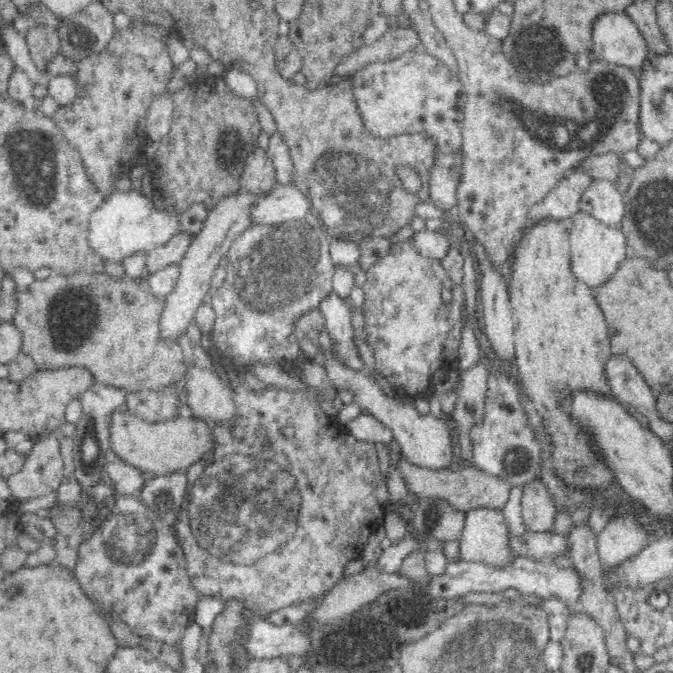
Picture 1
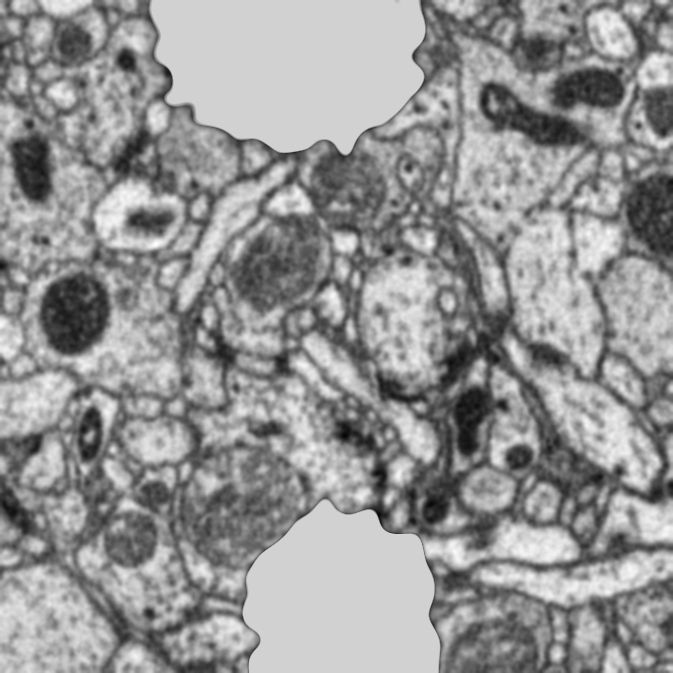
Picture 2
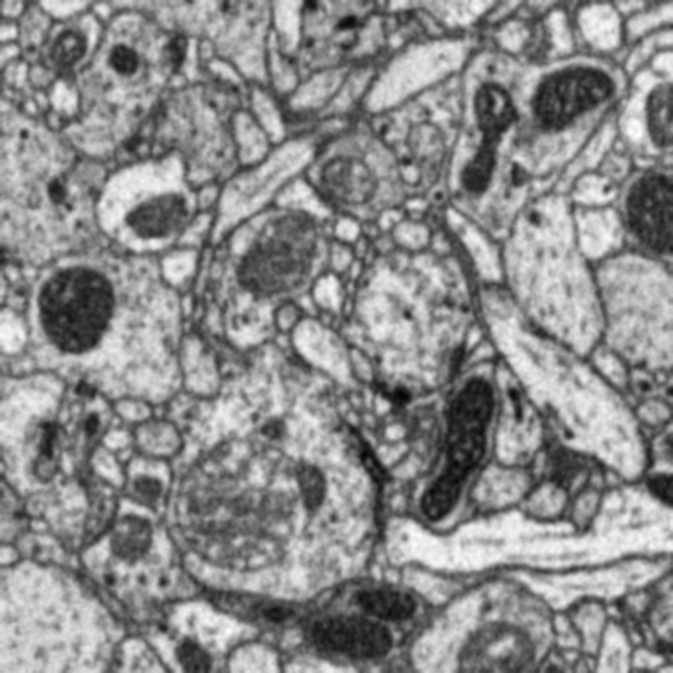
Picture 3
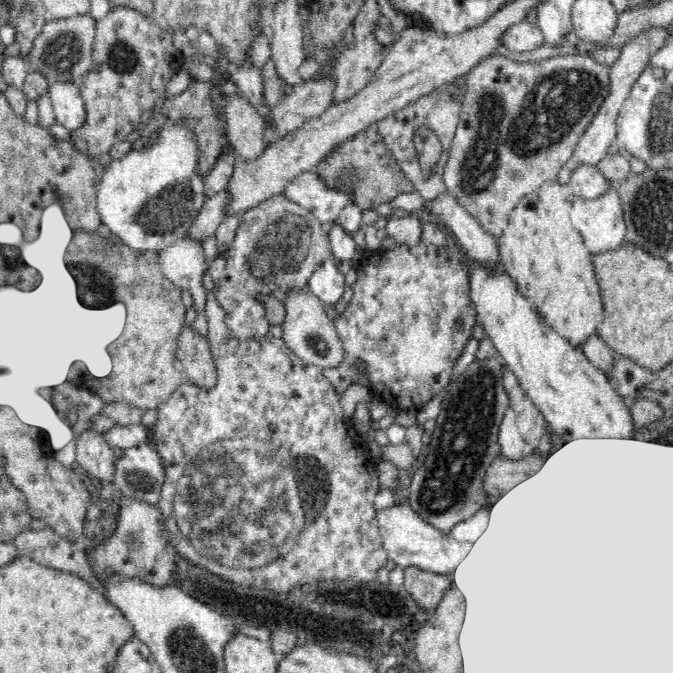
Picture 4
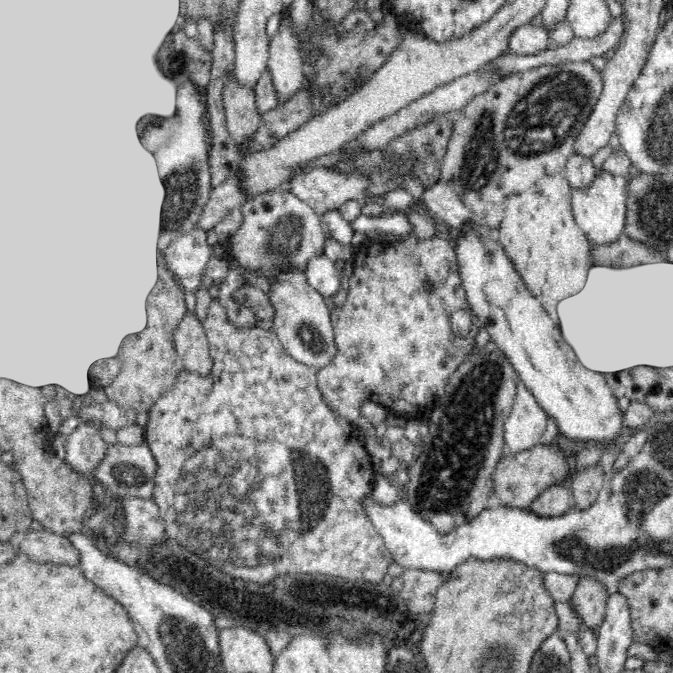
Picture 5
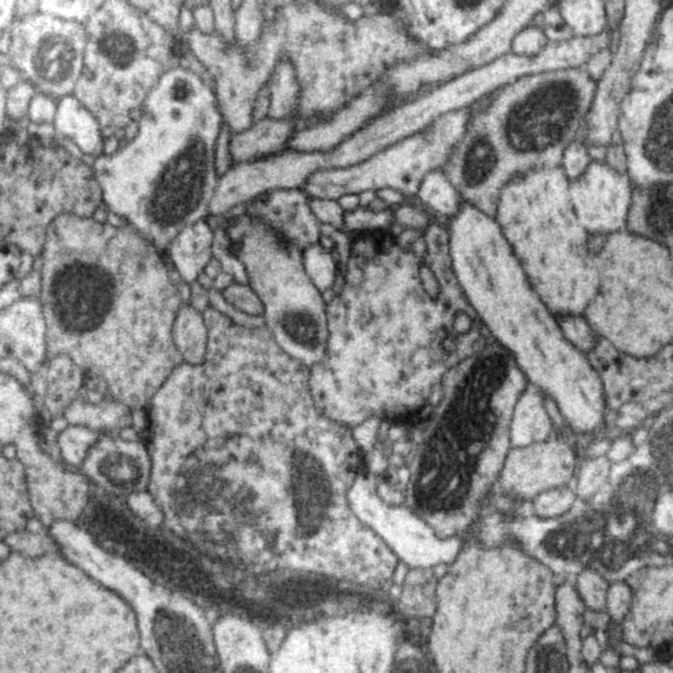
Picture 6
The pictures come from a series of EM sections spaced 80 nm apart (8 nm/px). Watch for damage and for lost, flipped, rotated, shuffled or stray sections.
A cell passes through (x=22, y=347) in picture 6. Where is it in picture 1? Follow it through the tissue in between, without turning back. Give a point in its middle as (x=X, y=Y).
(x=8, y=341)

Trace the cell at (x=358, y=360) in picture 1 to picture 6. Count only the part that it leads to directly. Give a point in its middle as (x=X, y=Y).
(x=320, y=266)

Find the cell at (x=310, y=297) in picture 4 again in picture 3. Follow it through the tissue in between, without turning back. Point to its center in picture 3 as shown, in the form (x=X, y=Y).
(x=320, y=345)

